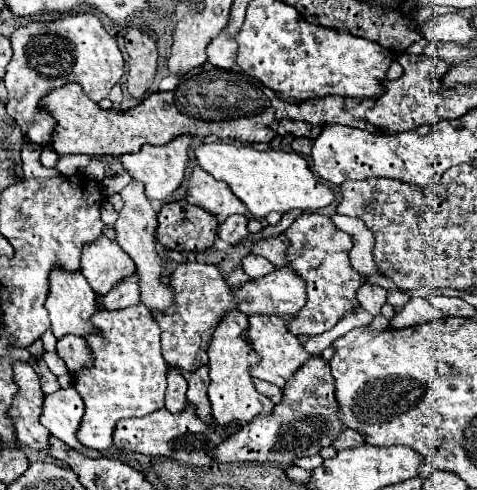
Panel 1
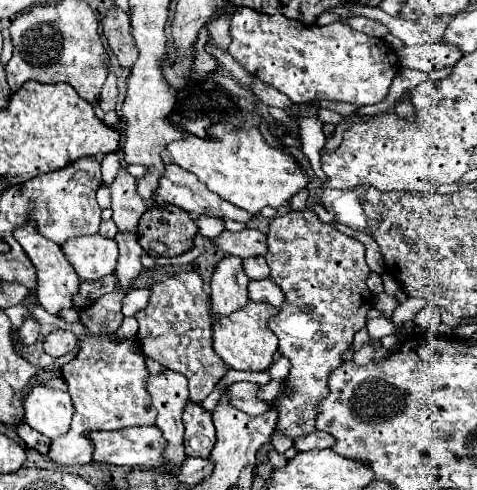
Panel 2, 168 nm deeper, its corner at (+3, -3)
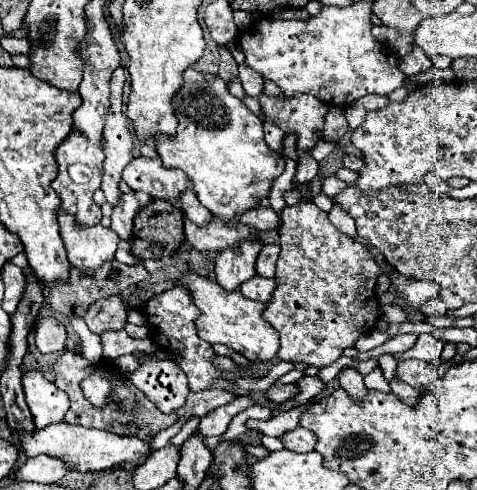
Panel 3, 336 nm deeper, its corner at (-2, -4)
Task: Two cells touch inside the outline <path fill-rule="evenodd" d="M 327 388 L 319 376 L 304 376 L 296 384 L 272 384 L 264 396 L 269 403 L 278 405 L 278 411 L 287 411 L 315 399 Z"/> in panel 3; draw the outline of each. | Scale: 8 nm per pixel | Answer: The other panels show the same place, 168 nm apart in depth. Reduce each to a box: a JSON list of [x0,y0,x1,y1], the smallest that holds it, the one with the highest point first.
[[278,376,327,411],[264,384,300,405]]

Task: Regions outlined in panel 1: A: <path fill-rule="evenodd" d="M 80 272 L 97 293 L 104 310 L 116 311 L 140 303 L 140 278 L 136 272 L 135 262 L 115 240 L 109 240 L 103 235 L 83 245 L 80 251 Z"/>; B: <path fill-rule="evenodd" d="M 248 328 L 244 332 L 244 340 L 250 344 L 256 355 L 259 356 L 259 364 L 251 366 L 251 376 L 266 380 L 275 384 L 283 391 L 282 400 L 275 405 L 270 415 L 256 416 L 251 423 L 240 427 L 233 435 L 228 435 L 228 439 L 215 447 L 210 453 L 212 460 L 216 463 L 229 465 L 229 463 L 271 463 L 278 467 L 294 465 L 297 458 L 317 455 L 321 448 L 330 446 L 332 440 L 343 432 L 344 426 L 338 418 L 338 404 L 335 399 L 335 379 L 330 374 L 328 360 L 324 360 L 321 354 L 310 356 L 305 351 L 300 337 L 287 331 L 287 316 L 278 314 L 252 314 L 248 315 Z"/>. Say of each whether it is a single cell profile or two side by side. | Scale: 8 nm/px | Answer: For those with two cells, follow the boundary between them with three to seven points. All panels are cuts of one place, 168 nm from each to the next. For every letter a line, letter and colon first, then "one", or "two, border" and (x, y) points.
A: two, border (135, 271), (121, 278), (99, 297)
B: two, border (310, 357), (292, 374), (282, 386), (282, 389)

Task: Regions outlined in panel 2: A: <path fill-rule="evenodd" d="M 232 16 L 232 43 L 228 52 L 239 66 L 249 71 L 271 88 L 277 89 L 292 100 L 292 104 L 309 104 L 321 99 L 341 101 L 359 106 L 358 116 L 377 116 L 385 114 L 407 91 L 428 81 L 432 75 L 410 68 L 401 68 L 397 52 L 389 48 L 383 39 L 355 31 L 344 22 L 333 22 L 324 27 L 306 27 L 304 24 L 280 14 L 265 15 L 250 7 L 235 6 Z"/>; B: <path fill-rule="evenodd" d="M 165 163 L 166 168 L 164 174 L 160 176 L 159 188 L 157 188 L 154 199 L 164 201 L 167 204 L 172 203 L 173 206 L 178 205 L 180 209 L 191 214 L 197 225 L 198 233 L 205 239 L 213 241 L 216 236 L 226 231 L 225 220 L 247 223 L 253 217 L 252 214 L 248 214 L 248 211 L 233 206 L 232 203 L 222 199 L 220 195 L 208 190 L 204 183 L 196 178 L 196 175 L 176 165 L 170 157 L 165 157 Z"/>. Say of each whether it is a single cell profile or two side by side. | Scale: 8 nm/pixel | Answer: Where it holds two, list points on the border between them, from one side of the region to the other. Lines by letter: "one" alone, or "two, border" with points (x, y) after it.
A: two, border (400, 67), (383, 99), (374, 104), (359, 107)
B: two, border (196, 220), (200, 214), (216, 216), (224, 220)

